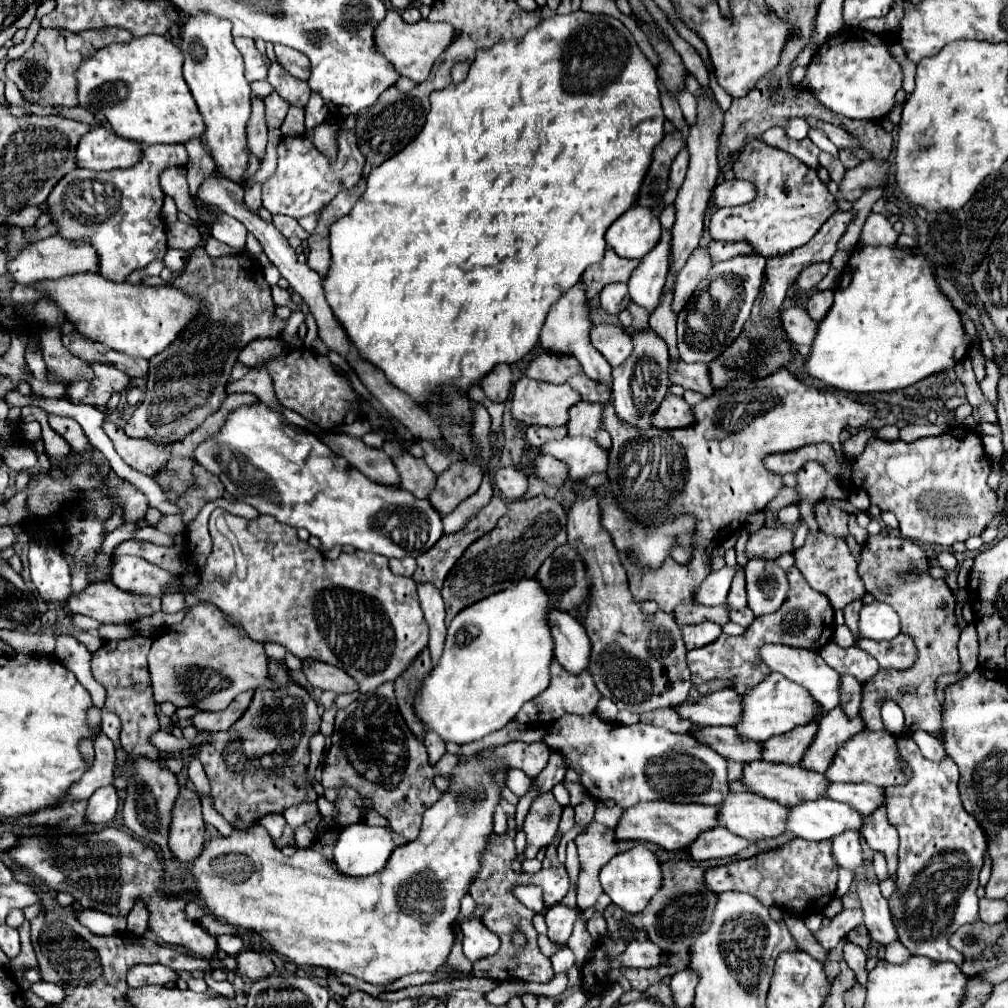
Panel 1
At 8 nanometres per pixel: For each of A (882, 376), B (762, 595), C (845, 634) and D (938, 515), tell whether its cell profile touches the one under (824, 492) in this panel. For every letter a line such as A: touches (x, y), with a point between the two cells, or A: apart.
A: apart
B: apart
C: apart
D: touches (824, 473)

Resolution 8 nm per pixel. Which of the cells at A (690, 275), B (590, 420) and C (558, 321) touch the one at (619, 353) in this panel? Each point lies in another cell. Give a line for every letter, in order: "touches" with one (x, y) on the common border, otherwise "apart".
A: apart
B: apart
C: touches (597, 349)

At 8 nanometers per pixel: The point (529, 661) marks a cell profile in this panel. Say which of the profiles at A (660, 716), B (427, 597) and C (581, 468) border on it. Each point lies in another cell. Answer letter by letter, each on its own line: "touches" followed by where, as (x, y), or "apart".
A: apart
B: touches (443, 644)
C: apart

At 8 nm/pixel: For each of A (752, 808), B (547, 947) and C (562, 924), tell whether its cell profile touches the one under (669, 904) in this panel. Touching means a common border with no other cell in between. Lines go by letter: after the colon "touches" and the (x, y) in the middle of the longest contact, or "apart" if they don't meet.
A: apart
B: apart
C: apart

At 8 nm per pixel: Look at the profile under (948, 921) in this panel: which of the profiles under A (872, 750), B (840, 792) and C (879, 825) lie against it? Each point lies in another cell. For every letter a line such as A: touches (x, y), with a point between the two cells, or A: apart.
A: touches (898, 753)
B: touches (885, 794)
C: touches (893, 826)

